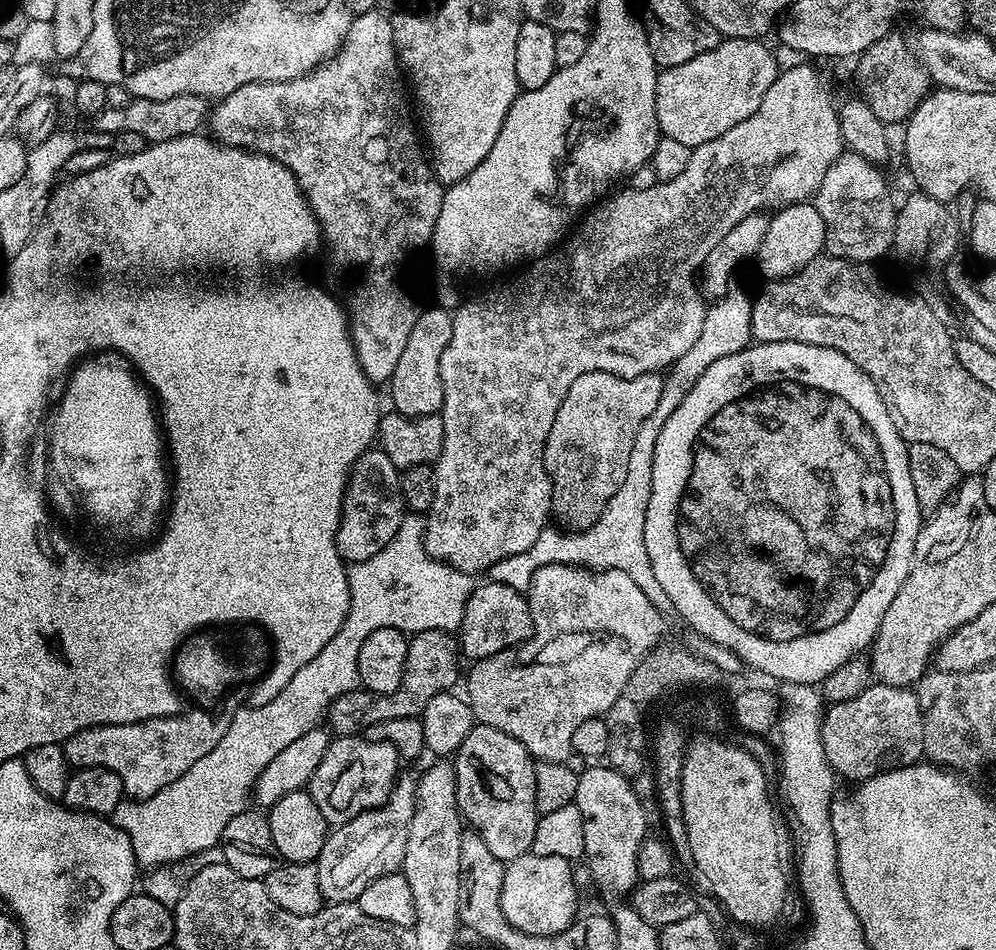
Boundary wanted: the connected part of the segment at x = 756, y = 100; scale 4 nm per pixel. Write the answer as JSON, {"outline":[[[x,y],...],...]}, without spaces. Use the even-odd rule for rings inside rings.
{"outline":[[[724,38],[714,50],[706,50],[682,66],[663,69],[656,78],[654,98],[661,133],[693,149],[722,138],[738,122],[746,122],[762,106],[766,90],[774,86],[782,71],[775,54],[763,44],[760,40]]]}

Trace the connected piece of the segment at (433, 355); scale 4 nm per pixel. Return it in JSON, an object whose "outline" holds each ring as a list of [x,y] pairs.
{"outline":[[[439,306],[431,307],[425,307],[420,313],[418,322],[414,322],[414,330],[410,330],[410,338],[406,338],[406,346],[398,358],[398,366],[394,366],[394,374],[390,381],[391,407],[404,416],[434,416],[444,405],[440,367],[442,352],[450,342],[452,312]]]}

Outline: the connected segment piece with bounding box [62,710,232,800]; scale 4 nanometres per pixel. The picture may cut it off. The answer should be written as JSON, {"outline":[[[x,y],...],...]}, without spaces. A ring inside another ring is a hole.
{"outline":[[[184,712],[174,716],[159,716],[133,724],[103,724],[93,728],[83,728],[62,747],[69,765],[73,769],[102,766],[106,770],[114,770],[122,780],[125,797],[133,800],[150,798],[158,790],[170,786],[198,758],[210,754],[214,746],[218,746],[222,734],[232,721],[232,712]]]}

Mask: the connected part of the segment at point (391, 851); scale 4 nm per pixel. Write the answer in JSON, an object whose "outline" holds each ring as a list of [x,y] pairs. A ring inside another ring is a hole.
{"outline":[[[397,775],[396,784],[381,808],[372,808],[368,812],[358,814],[358,818],[350,818],[350,822],[333,827],[329,831],[326,842],[314,862],[318,870],[318,890],[322,890],[328,904],[351,904],[362,894],[362,890],[366,890],[366,886],[370,886],[370,882],[374,882],[374,878],[401,871],[403,856],[406,854],[408,827],[415,812],[417,788],[417,777],[404,775]]]}

